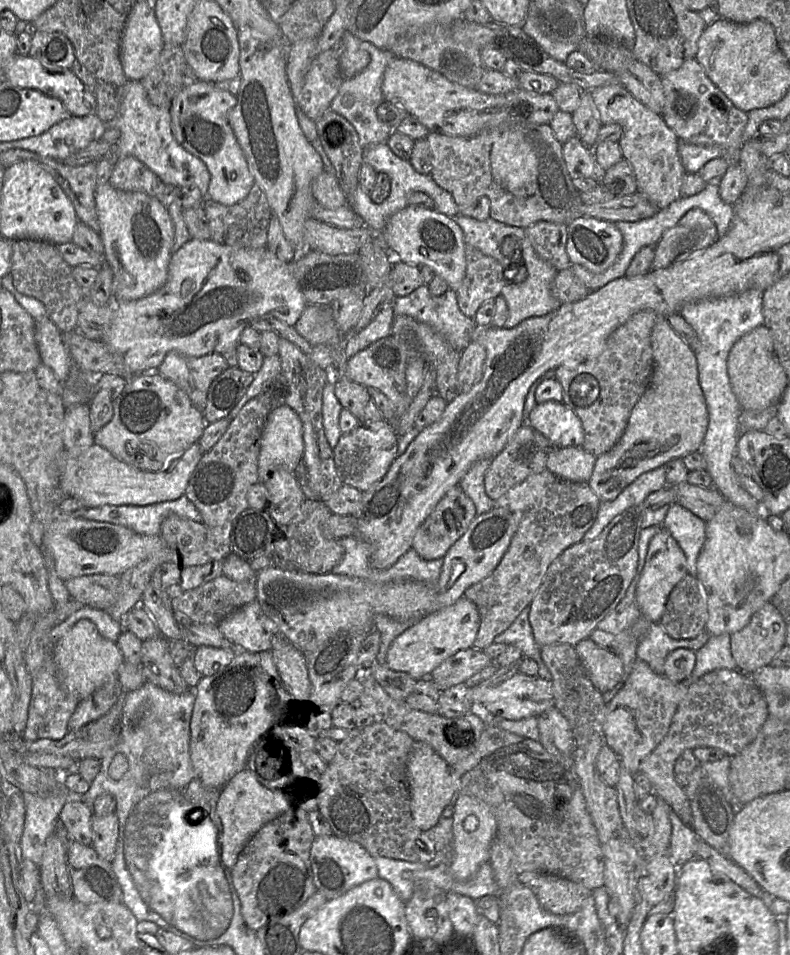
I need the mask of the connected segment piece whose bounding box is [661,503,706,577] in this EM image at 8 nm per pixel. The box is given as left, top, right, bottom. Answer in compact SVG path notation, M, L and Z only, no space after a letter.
M672 503L661 525L676 539L686 557L688 574L697 575L697 559L706 539L706 522L678 503Z

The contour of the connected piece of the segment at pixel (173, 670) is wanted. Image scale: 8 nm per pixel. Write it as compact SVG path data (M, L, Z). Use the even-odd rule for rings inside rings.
M163 636L143 641L141 667L147 682L169 693L179 695L190 689L172 659L169 640Z

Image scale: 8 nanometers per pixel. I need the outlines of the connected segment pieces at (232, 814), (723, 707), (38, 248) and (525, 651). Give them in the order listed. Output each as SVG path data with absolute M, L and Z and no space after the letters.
M245 768L237 773L220 791L217 813L223 826L220 858L231 869L253 835L266 823L295 806L293 794L271 791L262 786L252 772Z
M728 669L709 672L688 685L687 694L680 702L666 736L654 751L642 760L639 773L648 778L656 796L662 798L685 825L690 826L692 811L684 788L675 778L674 765L676 760L685 750L694 750L699 747L716 748L723 751L726 756L733 757L757 737L768 716L766 700L751 676Z
M29 238L13 241L9 273L17 291L42 302L48 317L62 333L77 329L86 292L73 278L72 267L64 261L55 244Z
M530 605L525 607L514 622L501 634L494 638L495 643L514 645L522 652L523 657L529 657L538 664L538 676L550 681L552 675L545 666L541 651L533 637L532 628L529 622Z

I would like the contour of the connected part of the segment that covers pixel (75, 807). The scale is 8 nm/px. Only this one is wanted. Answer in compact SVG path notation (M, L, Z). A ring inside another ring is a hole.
M71 794L71 799L63 806L59 819L62 821L72 840L83 845L92 846L93 816L92 808L83 803L79 795Z

